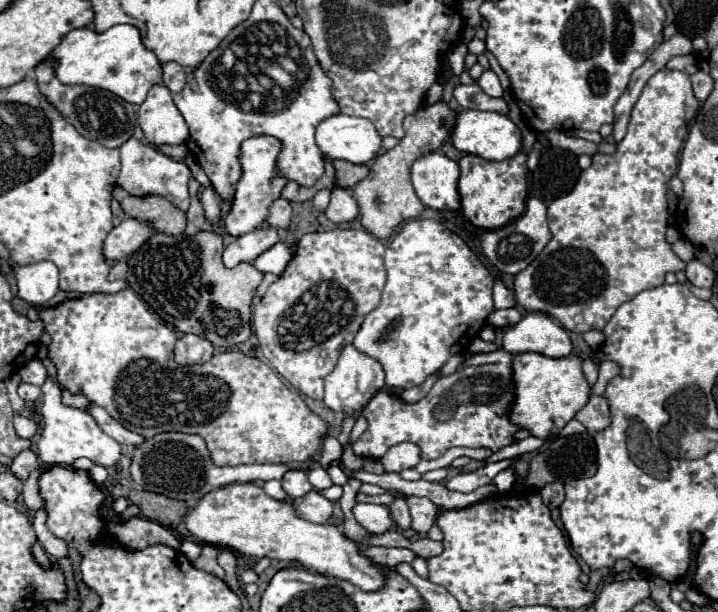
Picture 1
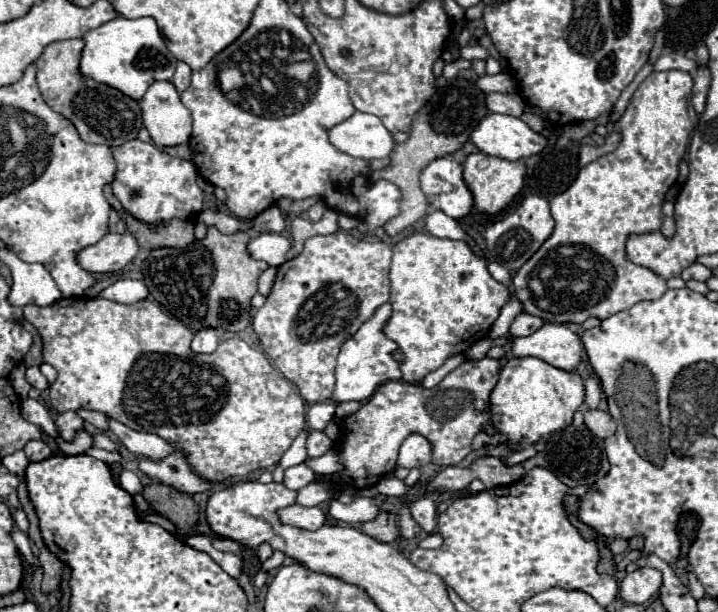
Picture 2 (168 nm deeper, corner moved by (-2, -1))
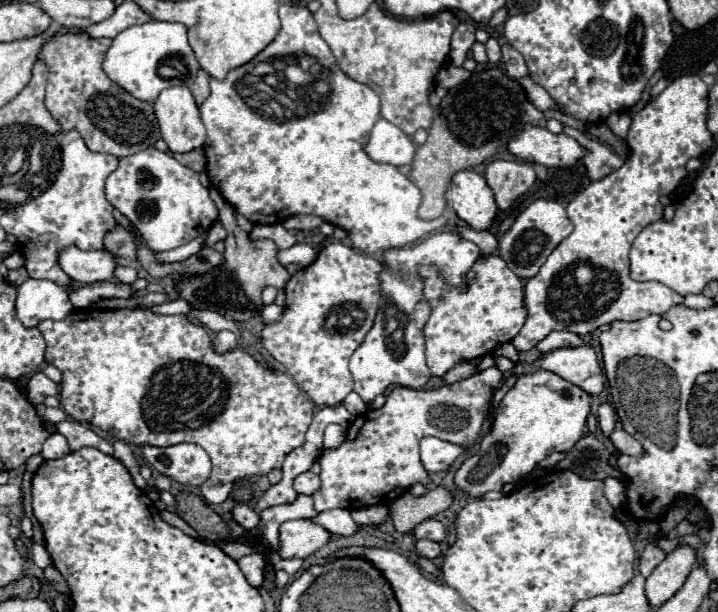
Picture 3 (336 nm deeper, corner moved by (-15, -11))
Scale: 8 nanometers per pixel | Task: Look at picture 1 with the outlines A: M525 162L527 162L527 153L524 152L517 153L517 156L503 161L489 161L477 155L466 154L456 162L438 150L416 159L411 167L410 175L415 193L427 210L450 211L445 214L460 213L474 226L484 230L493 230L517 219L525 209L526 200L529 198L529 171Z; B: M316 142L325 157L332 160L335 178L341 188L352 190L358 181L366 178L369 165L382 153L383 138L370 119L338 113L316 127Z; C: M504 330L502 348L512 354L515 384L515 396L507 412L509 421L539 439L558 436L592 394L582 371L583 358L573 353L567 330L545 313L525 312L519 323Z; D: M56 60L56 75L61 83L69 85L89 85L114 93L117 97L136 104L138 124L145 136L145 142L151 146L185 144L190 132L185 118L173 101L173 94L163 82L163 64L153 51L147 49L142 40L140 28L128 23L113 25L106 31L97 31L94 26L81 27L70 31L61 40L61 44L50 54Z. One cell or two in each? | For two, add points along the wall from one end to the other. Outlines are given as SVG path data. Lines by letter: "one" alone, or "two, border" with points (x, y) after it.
A: two, border (458, 162), (457, 189), (460, 195), (460, 212)
B: two, border (332, 160), (339, 158), (368, 165)
C: two, border (572, 353), (558, 358), (531, 351), (516, 352), (512, 355)
D: two, border (161, 84), (155, 84), (146, 93), (146, 96), (138, 106)

